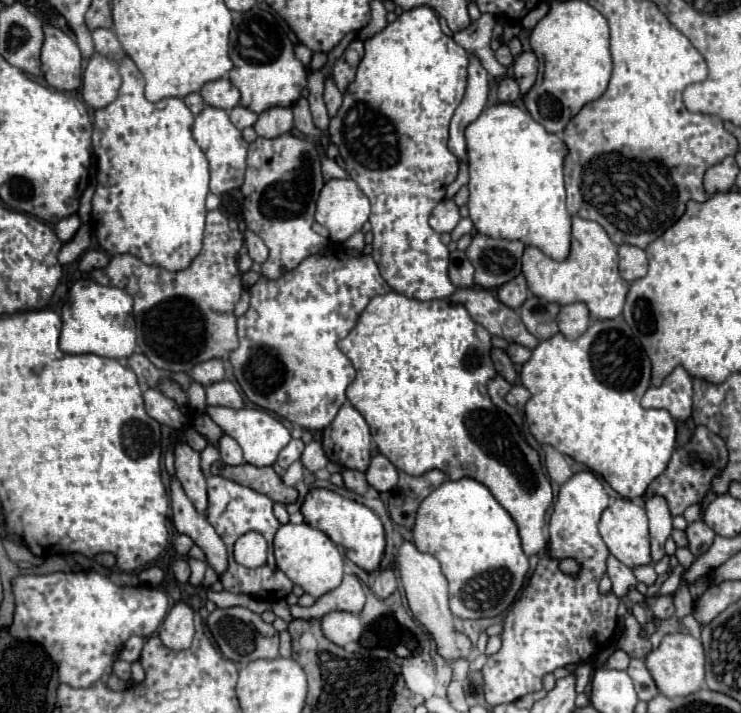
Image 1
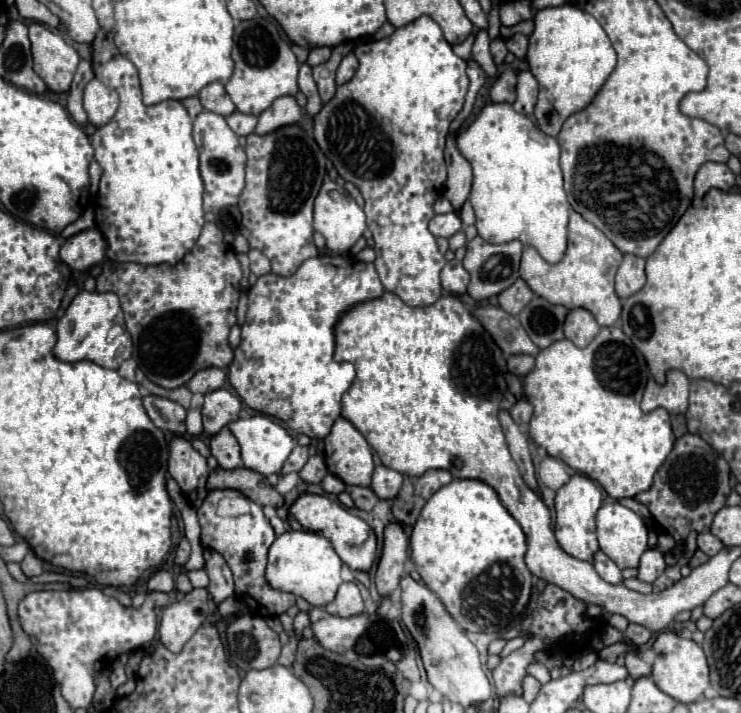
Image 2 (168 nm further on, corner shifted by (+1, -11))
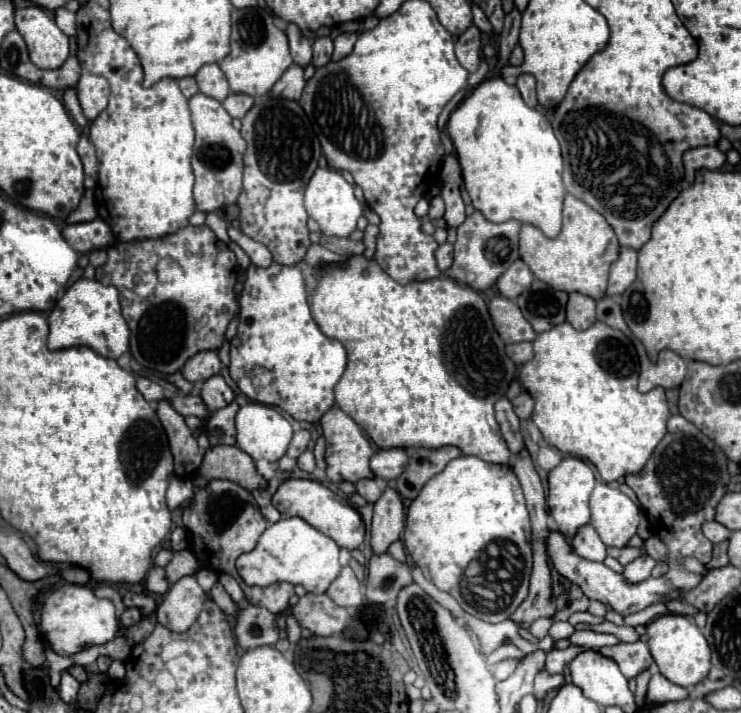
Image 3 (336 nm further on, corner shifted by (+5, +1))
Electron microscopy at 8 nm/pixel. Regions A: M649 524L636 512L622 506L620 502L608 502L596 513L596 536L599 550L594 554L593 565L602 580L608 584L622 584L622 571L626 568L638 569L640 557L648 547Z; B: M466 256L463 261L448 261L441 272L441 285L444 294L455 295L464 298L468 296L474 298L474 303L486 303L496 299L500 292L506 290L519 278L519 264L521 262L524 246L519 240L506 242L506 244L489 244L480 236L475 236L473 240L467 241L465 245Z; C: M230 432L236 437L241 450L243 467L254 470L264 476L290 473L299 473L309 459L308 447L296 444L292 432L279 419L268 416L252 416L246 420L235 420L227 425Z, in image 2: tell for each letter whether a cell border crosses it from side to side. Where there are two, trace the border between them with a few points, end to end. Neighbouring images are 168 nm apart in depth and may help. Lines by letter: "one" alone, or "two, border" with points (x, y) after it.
A: two, border (599, 550), (610, 560), (621, 571)
B: two, border (463, 261), (462, 265), (469, 274), (469, 282), (466, 289), (467, 295)
C: two, border (296, 444), (283, 462), (279, 473)

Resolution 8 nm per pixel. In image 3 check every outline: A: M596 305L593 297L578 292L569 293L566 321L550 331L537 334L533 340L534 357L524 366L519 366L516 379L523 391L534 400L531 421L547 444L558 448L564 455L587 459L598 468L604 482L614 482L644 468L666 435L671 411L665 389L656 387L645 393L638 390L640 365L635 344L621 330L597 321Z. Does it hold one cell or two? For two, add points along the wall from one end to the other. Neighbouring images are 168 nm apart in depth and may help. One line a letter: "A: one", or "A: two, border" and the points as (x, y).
A: two, border (566, 321), (577, 329), (585, 329), (597, 321)

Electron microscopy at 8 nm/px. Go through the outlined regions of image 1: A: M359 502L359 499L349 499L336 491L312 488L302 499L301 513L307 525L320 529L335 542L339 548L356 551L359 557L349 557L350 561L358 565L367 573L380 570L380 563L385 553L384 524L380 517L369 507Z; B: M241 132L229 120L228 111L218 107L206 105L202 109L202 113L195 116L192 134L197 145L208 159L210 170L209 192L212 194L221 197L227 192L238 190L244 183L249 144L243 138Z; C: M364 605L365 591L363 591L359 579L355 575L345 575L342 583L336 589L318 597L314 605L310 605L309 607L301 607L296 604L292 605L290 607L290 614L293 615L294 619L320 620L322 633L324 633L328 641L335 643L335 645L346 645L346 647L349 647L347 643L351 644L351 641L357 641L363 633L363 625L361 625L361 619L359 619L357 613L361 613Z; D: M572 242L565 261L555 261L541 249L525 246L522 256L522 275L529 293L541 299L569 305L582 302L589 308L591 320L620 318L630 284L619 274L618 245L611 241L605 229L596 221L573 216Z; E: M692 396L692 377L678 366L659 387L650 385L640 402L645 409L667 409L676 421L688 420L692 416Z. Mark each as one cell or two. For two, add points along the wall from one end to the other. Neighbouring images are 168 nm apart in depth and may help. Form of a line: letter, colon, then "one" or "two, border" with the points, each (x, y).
A: one
B: one
C: two, border (356, 613), (346, 610), (331, 610), (320, 620)
D: one
E: one

